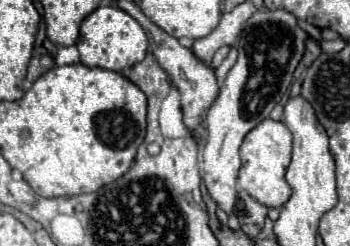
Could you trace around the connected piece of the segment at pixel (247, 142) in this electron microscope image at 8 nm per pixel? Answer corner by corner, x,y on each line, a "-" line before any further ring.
272,118
260,122
246,134
240,146
240,158
242,158
242,168
238,172
240,188
244,188
252,198
256,198
260,204
268,208
282,206
284,202
288,202
292,190
284,174
290,162
290,154
292,154
292,132
282,122
276,122

